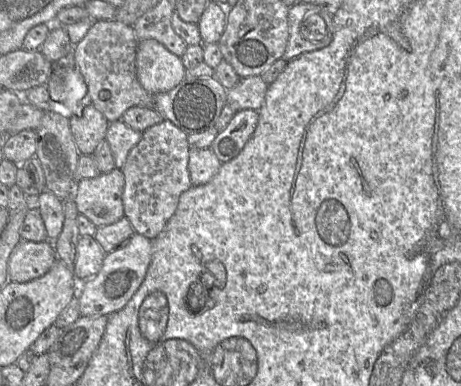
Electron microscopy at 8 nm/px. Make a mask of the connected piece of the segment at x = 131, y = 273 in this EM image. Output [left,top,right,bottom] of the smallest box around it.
[78,232,151,316]

